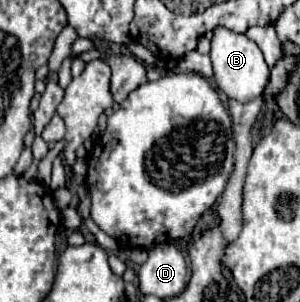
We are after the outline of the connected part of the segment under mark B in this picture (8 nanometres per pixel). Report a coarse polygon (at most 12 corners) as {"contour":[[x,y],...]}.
{"contour":[[214,27],[210,59],[220,91],[262,95],[270,69],[242,33]]}

